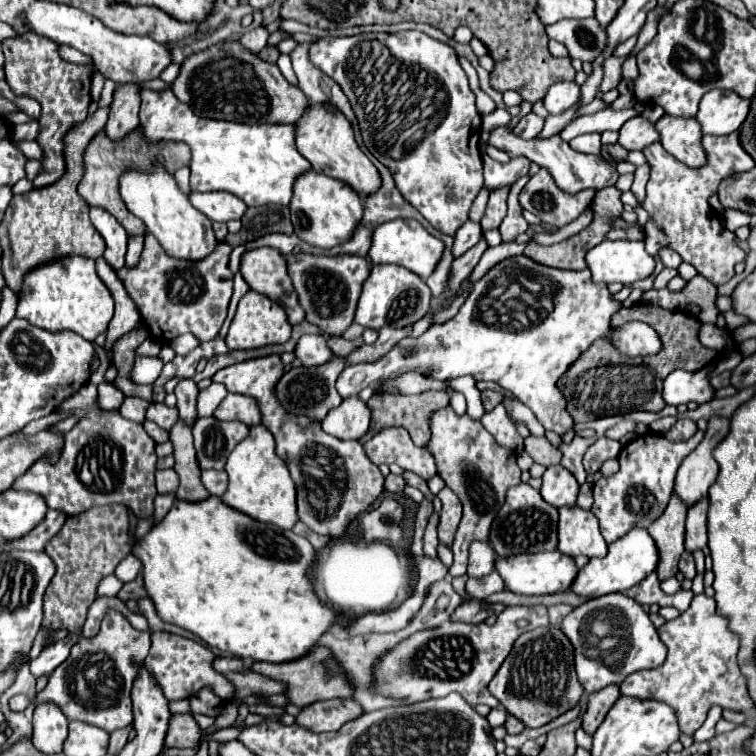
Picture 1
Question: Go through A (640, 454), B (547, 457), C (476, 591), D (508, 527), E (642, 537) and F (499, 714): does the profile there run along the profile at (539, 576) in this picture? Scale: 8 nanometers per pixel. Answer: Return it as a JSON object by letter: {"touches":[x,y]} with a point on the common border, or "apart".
{"A":"apart","B":"apart","C":{"touches":[501,577]},"D":{"touches":[526,553]},"E":{"touches":[574,579]},"F":"apart"}

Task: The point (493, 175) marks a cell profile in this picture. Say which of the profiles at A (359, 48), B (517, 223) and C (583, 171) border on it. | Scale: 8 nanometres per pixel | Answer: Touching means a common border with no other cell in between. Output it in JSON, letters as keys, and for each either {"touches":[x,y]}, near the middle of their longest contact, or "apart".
{"A":{"touches":[482,168]},"B":{"touches":[517,179]},"C":{"touches":[507,160]}}

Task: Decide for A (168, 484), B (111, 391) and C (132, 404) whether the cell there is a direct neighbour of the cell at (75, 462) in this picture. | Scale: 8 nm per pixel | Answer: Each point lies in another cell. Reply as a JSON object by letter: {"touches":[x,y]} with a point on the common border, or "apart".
{"A":{"touches":[154,482]},"B":{"touches":[98,405]},"C":{"touches":[129,419]}}

